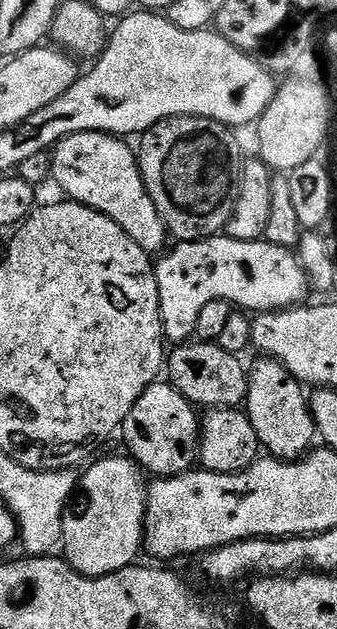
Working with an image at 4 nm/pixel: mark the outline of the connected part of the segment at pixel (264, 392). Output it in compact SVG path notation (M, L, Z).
M276 357L262 358L265 359L257 367L254 365L249 375L247 413L257 430L262 447L270 455L291 460L304 455L314 445L313 437L316 439L319 434L317 420L314 411L309 411L309 398L305 395L306 387L293 370Z

